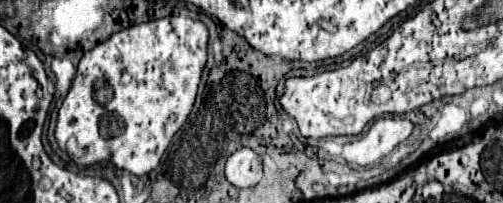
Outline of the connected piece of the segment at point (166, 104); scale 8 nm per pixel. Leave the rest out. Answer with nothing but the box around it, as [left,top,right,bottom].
[54,16,208,176]

